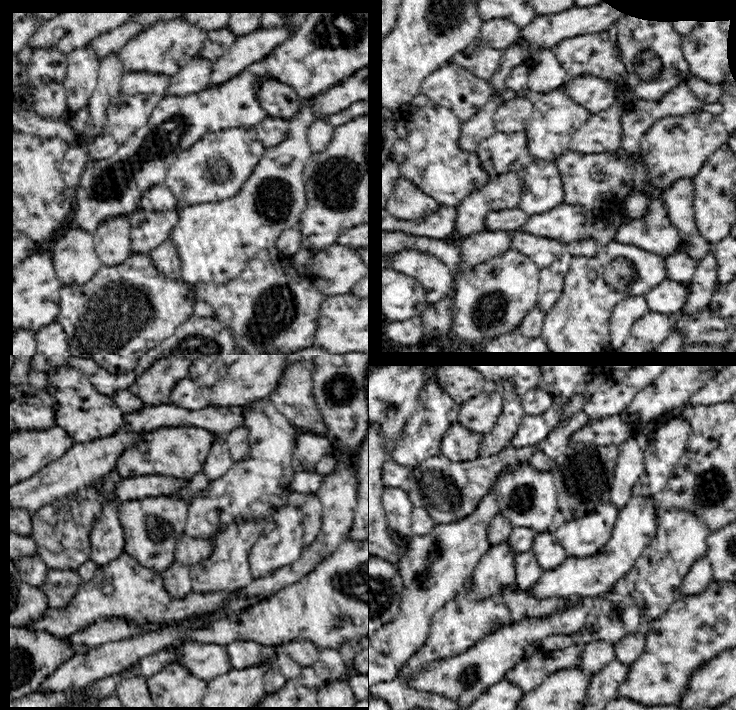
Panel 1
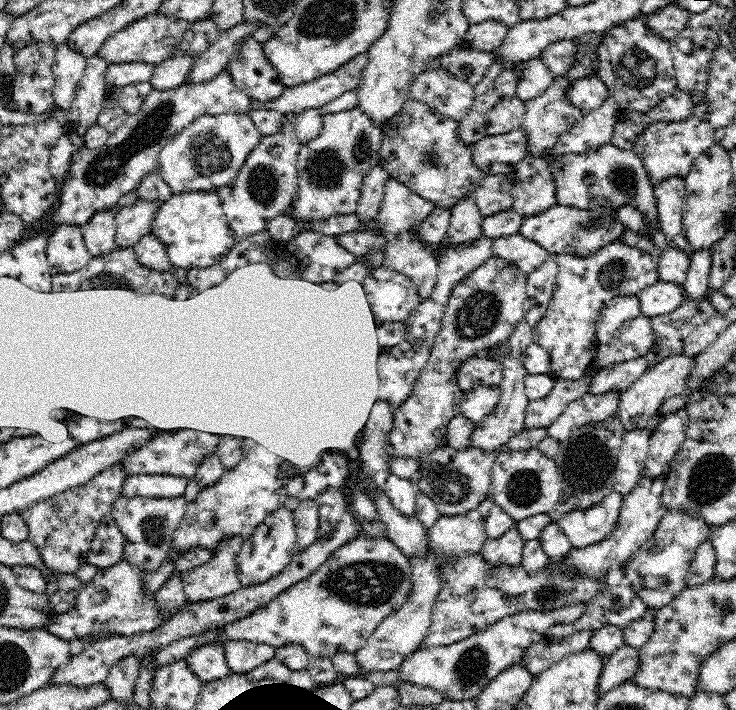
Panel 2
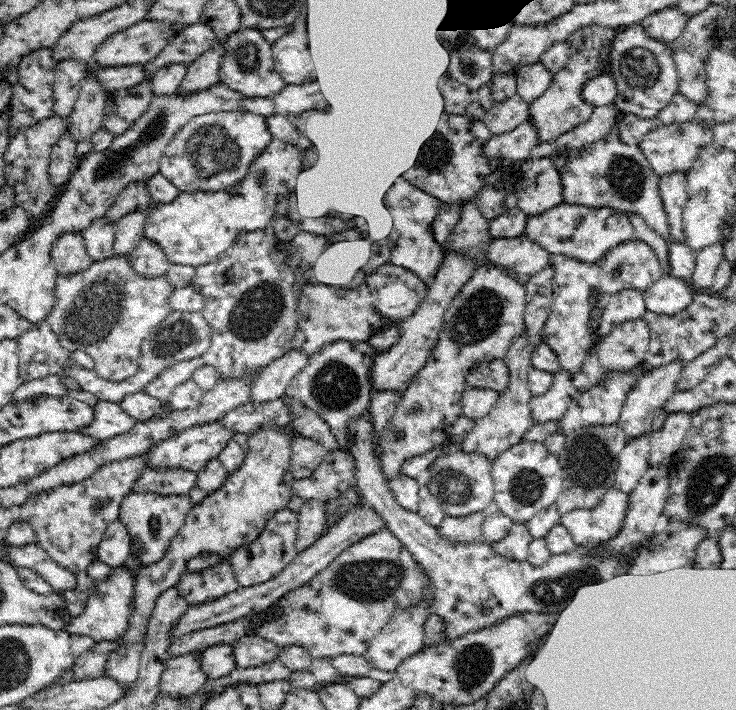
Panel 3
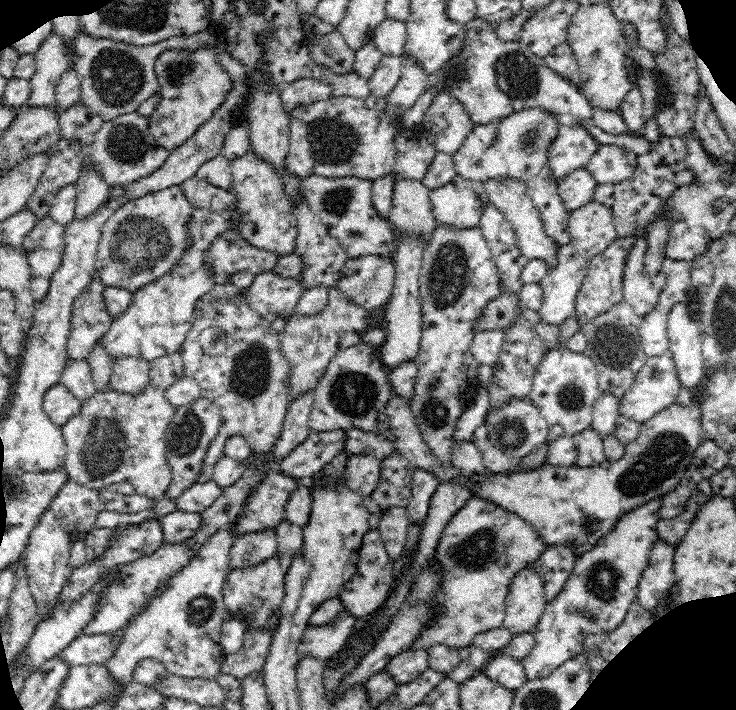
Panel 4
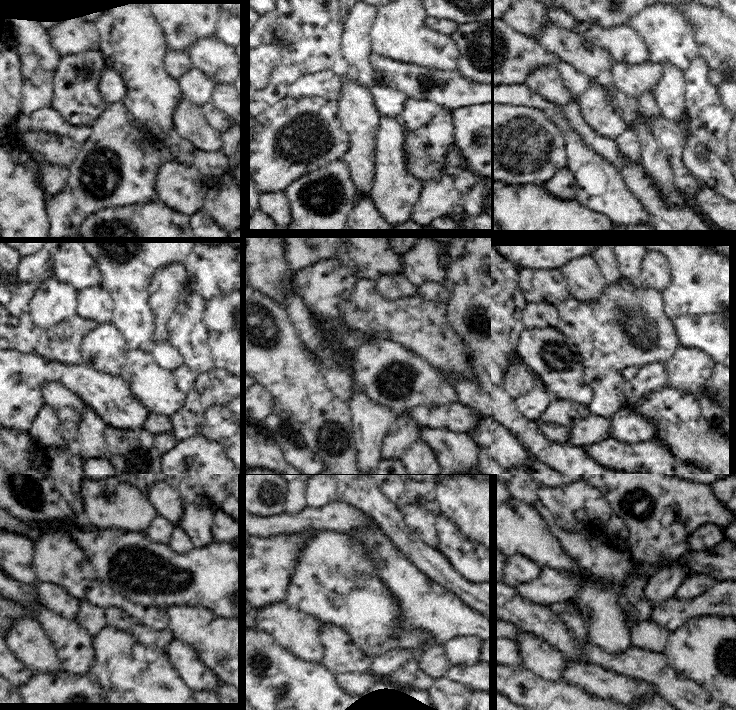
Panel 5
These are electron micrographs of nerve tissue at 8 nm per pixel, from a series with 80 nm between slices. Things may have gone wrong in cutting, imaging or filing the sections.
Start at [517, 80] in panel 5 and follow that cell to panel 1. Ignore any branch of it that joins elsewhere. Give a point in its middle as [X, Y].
[279, 100]

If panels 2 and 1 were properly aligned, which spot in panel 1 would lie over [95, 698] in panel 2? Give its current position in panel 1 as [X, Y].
[104, 695]

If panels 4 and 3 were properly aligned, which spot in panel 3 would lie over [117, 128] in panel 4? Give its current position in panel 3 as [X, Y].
[248, 38]

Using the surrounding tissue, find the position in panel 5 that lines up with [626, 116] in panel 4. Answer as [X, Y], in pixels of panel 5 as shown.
[23, 266]

